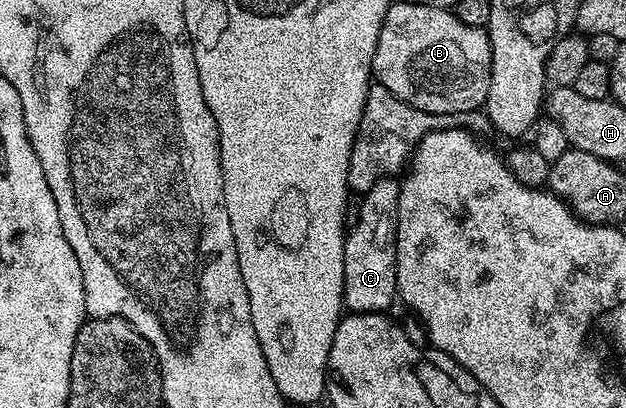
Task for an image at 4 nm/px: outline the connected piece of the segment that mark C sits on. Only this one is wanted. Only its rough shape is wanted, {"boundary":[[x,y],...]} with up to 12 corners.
{"boundary":[[401,183],[362,195],[344,248],[343,303],[383,313],[395,301]]}

